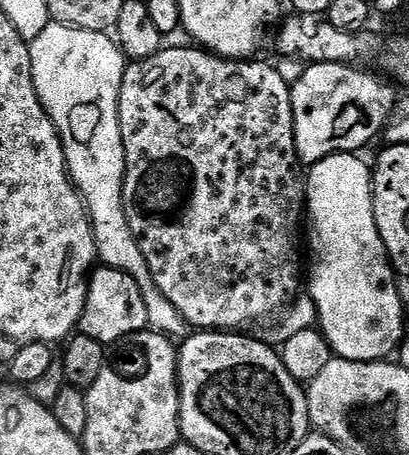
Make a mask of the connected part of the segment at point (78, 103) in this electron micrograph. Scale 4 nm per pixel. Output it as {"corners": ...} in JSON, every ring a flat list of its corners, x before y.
{"corners":[[54,23,45,27,45,31,41,31,41,35,37,35,37,39,30,42,30,46,35,90,44,111,51,116,59,138,63,141,67,171,91,217,98,260,108,269,125,271,137,283,137,287,141,287,141,295,145,299,147,308,147,324,154,332,162,333,172,339,188,336,189,326,186,319,181,315,181,311,177,311,177,307,173,307,173,303,169,303,169,299,165,299,165,295,161,295,161,291,153,283,151,268,147,265,145,255,141,255,139,238,133,235,129,227,129,219,125,217,123,176,127,164,119,126,119,96,123,76,129,64,128,58,123,56,123,50,119,48,114,36]]}

